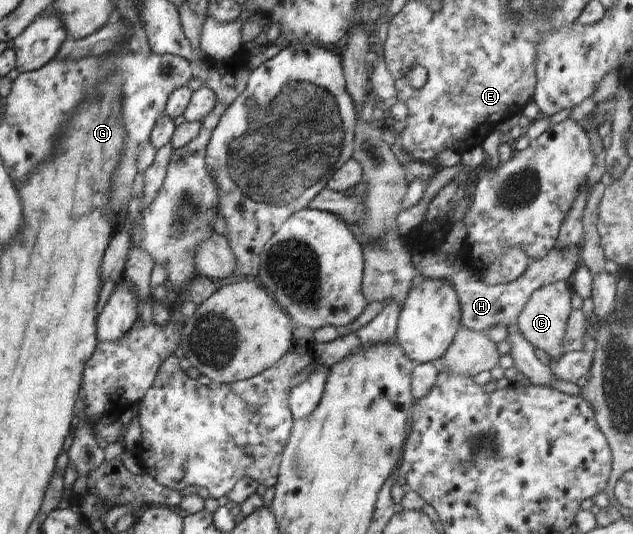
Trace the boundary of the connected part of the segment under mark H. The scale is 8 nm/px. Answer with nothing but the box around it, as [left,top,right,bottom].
[447,246,582,332]

